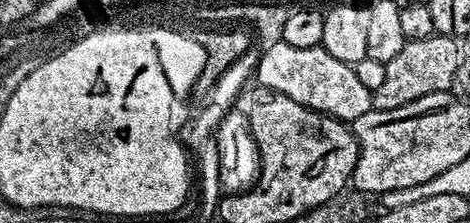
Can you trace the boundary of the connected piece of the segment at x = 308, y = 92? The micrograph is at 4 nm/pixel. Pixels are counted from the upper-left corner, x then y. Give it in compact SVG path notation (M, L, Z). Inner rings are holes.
M282 41L265 46L261 50L256 80L263 89L271 89L280 95L288 95L309 109L327 113L337 121L352 123L372 108L372 91L360 83L352 65L332 59L321 44L312 47L292 47Z

